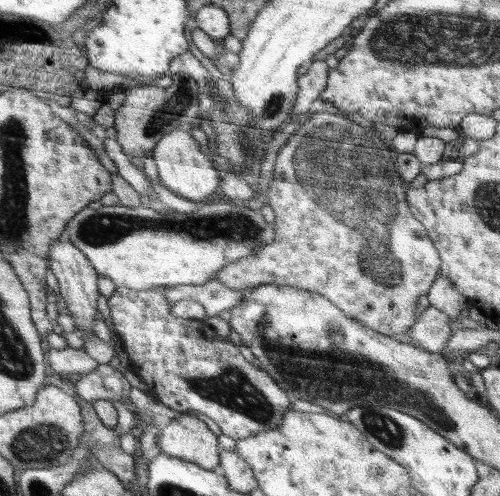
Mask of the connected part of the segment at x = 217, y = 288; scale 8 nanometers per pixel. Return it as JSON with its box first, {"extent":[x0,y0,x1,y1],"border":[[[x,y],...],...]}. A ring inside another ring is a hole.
{"extent":[163,279,244,317],"border":[[[216,279],[204,284],[179,284],[163,286],[163,297],[172,304],[182,299],[192,299],[200,303],[207,317],[217,316],[220,311],[236,306],[244,298],[244,289],[231,289]]]}

